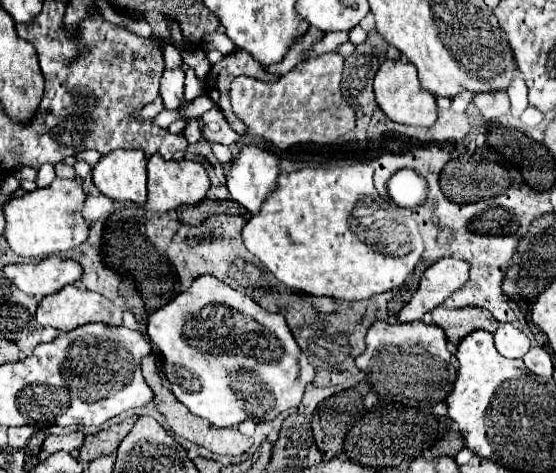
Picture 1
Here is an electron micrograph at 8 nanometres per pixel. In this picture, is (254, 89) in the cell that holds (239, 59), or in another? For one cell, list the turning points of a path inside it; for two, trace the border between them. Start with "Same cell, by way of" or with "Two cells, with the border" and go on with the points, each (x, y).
Two cells, with the border (246, 135), (246, 124), (233, 112), (231, 104), (230, 91), (233, 80), (239, 76), (250, 76), (263, 82), (271, 83), (276, 82), (280, 75)

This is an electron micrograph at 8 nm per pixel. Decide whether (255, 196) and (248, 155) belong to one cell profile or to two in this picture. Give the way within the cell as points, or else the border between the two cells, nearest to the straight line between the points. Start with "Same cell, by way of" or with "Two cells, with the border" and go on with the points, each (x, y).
Same cell, by way of (245, 190)

